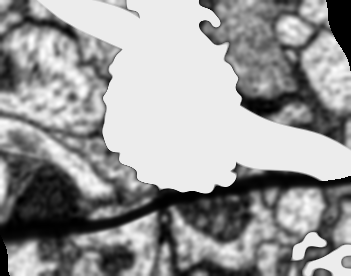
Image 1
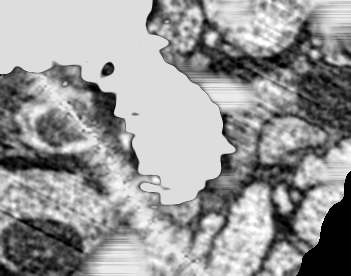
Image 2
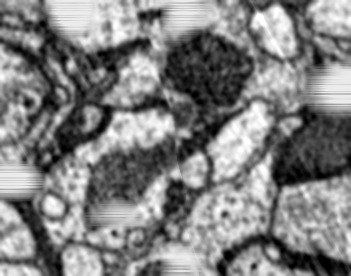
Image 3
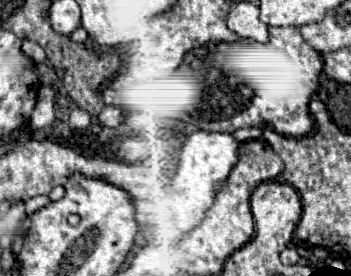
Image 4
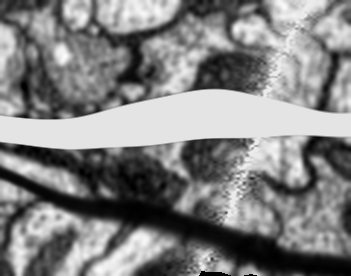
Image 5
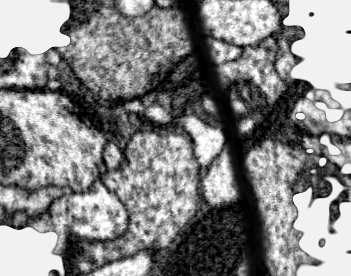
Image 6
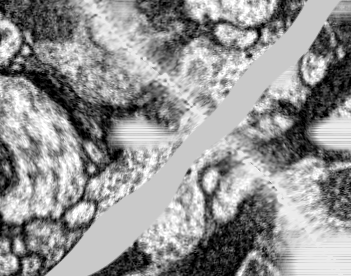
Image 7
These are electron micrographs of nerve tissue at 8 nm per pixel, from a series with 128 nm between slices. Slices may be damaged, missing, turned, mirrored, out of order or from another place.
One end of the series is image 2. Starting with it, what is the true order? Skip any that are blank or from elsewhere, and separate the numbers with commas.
2, 7, 6, 1, 5, 4, 3

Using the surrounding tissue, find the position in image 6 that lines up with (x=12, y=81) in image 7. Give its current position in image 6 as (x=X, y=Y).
(x=37, y=98)

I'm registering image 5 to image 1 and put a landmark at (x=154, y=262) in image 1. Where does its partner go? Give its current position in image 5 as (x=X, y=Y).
(x=270, y=209)

